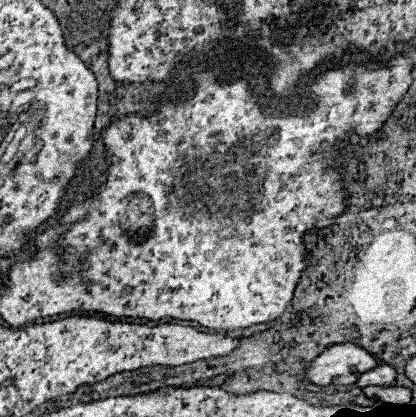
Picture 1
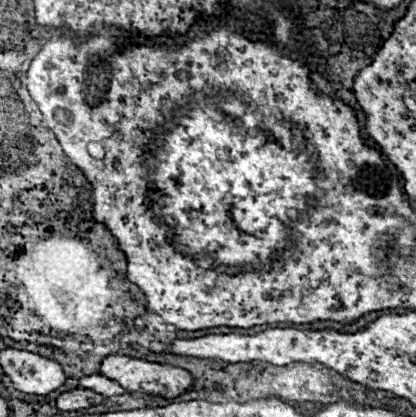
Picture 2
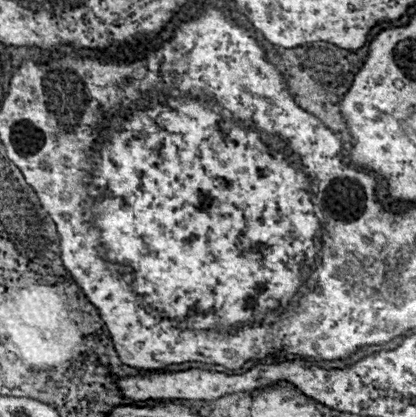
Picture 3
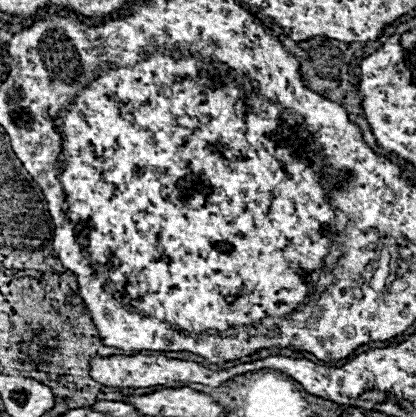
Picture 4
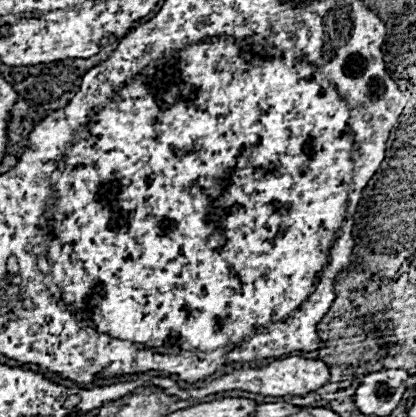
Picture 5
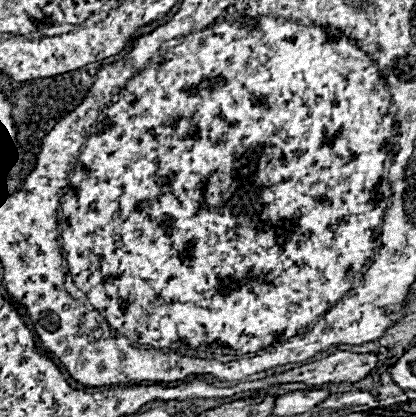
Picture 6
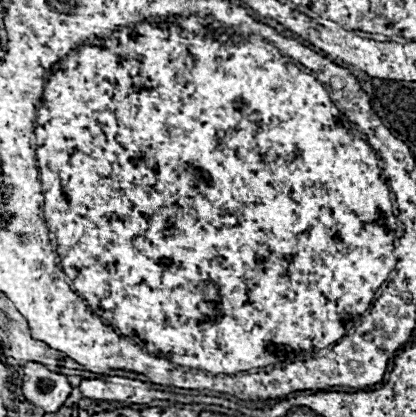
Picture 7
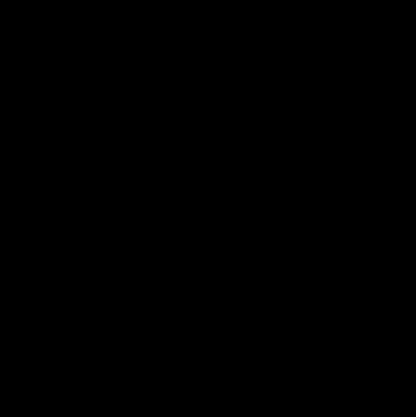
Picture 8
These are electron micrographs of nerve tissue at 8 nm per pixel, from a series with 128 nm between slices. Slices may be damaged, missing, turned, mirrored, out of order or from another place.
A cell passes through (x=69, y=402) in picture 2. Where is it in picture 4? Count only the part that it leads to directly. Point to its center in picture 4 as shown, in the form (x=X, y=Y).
(x=79, y=416)

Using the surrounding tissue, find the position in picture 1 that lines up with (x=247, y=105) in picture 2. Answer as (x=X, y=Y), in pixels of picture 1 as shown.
(x=200, y=106)

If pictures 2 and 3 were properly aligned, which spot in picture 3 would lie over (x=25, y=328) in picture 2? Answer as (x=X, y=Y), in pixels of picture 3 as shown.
(x=9, y=375)

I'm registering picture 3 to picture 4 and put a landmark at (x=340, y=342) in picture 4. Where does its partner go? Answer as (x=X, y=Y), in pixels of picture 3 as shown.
(x=346, y=356)

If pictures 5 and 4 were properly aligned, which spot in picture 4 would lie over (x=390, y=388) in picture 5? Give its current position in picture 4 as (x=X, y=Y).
(x=19, y=393)

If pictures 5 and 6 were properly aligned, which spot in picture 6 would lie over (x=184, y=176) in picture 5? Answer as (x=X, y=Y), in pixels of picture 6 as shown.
(x=212, y=168)

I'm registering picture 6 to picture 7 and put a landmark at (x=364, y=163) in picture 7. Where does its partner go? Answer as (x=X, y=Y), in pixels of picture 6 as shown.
(x=78, y=164)

